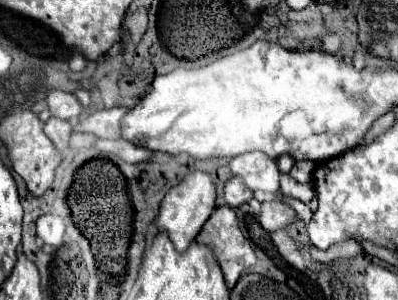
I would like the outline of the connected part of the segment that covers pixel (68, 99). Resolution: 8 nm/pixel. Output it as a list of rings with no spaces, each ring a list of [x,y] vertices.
[[[49,89],[45,101],[47,101],[51,115],[59,117],[59,119],[75,119],[83,111],[79,101],[71,93],[65,93],[65,91],[59,91],[59,89]]]

